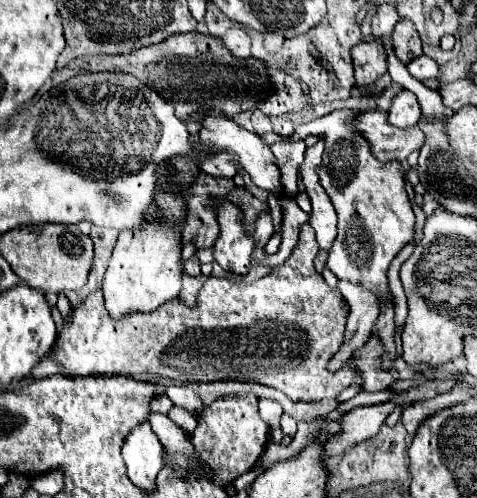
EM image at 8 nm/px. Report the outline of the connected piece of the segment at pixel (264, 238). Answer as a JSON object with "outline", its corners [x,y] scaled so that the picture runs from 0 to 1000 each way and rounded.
{"outline":[[[545,426],[537,446],[532,446],[532,482],[537,494],[553,498],[553,490],[566,482],[566,474],[574,470],[574,446],[570,446],[570,430],[566,426]]]}

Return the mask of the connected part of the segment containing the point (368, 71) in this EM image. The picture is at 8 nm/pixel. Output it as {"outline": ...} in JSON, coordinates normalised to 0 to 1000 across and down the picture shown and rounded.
{"outline":[[[797,80],[755,84],[738,96],[738,133],[751,173],[776,173],[809,149],[809,112]]]}

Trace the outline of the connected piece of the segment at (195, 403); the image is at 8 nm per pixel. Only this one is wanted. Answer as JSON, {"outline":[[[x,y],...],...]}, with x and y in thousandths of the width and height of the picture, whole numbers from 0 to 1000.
{"outline":[[[352,775],[348,795],[373,815],[390,815],[407,835],[428,819],[428,811],[415,803],[411,787],[394,775]]]}

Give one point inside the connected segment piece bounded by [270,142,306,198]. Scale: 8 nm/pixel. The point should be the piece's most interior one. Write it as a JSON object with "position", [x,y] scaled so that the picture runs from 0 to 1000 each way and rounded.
{"position":[606,311]}

